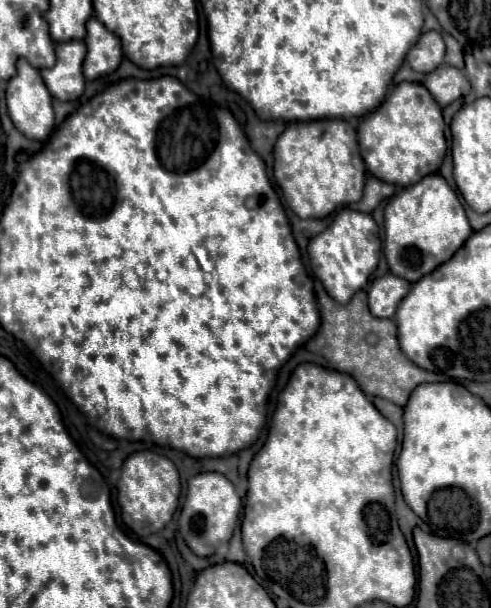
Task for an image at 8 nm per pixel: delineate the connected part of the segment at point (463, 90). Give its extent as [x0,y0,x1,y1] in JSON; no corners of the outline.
[423,65,471,107]

